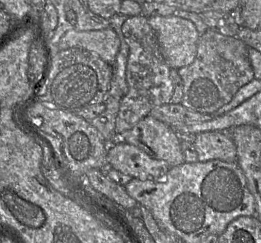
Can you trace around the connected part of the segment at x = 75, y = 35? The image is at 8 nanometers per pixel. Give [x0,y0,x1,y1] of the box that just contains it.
[58,29,120,65]

